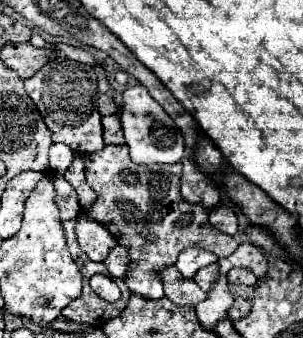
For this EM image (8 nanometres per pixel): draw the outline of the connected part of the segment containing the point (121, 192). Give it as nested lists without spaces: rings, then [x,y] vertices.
[[[105,146],[99,152],[91,154],[91,162],[85,166],[85,180],[95,190],[97,200],[89,208],[89,216],[95,218],[99,224],[105,224],[105,228],[113,234],[117,244],[129,248],[129,268],[123,282],[129,286],[131,292],[141,294],[145,298],[161,298],[163,296],[163,284],[159,278],[159,272],[167,266],[173,266],[179,252],[187,246],[201,246],[219,258],[231,256],[239,242],[233,236],[227,236],[223,232],[217,232],[209,220],[207,210],[201,206],[189,204],[181,198],[179,192],[179,178],[181,178],[181,164],[165,164],[165,166],[139,166],[131,162],[129,148],[127,146]]]

